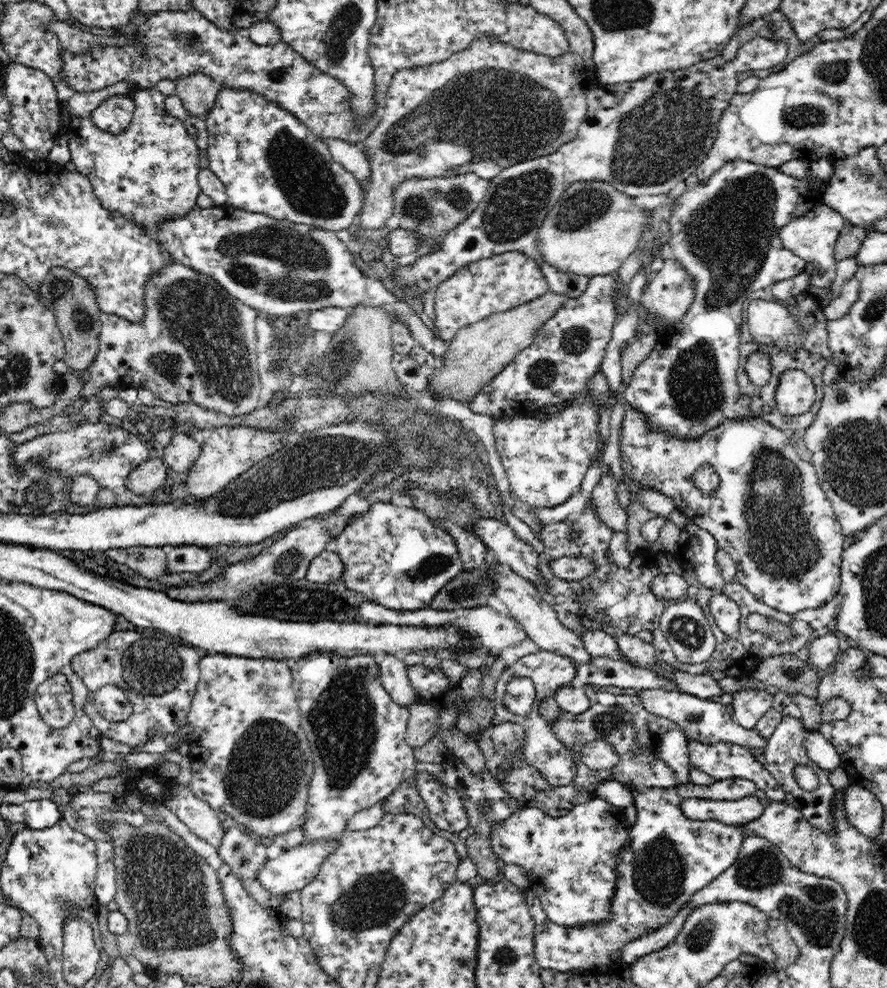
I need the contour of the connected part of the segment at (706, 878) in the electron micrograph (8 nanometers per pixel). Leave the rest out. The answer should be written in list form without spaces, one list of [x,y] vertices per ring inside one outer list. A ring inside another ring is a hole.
[[[730,778],[717,781],[710,786],[689,784],[666,789],[646,787],[634,791],[634,794],[635,802],[633,805],[636,806],[638,814],[636,815],[635,824],[631,826],[631,834],[629,835],[631,840],[623,853],[619,855],[619,862],[616,862],[616,875],[618,875],[618,878],[616,878],[616,898],[608,921],[596,925],[578,926],[578,928],[573,928],[573,926],[561,927],[549,921],[534,890],[531,888],[523,890],[523,897],[535,922],[534,958],[541,968],[568,972],[584,970],[592,966],[610,966],[612,961],[616,961],[616,964],[618,964],[618,959],[622,962],[621,950],[627,942],[660,928],[676,916],[678,910],[686,908],[695,892],[702,890],[710,882],[715,881],[720,874],[736,862],[740,846],[742,846],[744,838],[748,837],[746,830],[744,830],[746,824],[742,824],[742,826],[732,826],[730,824],[728,826],[717,820],[692,820],[686,818],[680,809],[682,802],[688,798],[724,801],[742,800],[742,798],[759,794],[759,789],[754,782],[742,778]]]

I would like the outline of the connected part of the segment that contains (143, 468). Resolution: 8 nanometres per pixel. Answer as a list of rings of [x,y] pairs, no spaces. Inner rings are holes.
[[[150,458],[136,466],[128,476],[127,486],[134,493],[144,496],[151,496],[155,490],[166,485],[168,478],[168,465],[164,464],[163,459]]]

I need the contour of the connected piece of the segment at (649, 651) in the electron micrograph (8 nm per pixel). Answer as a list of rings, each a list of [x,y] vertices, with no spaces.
[[[622,634],[620,637],[614,636],[614,638],[616,638],[616,643],[618,643],[622,655],[626,657],[626,660],[630,662],[630,664],[654,669],[654,671],[656,671],[660,677],[664,677],[664,679],[673,678],[673,675],[667,672],[667,670],[663,670],[663,668],[657,666],[656,649],[654,649],[652,643],[646,643],[639,637],[628,634]]]

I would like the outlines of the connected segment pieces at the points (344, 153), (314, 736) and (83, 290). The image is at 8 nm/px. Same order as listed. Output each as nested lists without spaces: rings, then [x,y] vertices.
[[[329,138],[324,140],[329,148],[332,158],[344,165],[344,168],[354,175],[359,182],[360,188],[364,190],[370,182],[370,165],[368,158],[360,145],[352,144],[346,140]]]
[[[313,653],[291,666],[293,689],[301,714],[301,729],[306,735],[315,764],[309,788],[303,845],[320,840],[340,840],[340,833],[356,812],[382,803],[398,786],[415,776],[417,760],[414,749],[406,741],[408,708],[396,703],[379,679],[379,665],[369,654],[350,658],[330,653]]]
[[[55,266],[40,283],[37,294],[42,300],[42,305],[55,315],[66,347],[64,363],[70,371],[86,374],[98,355],[102,326],[100,323],[102,312],[95,301],[92,287],[88,285],[84,277],[80,277],[67,268]]]

